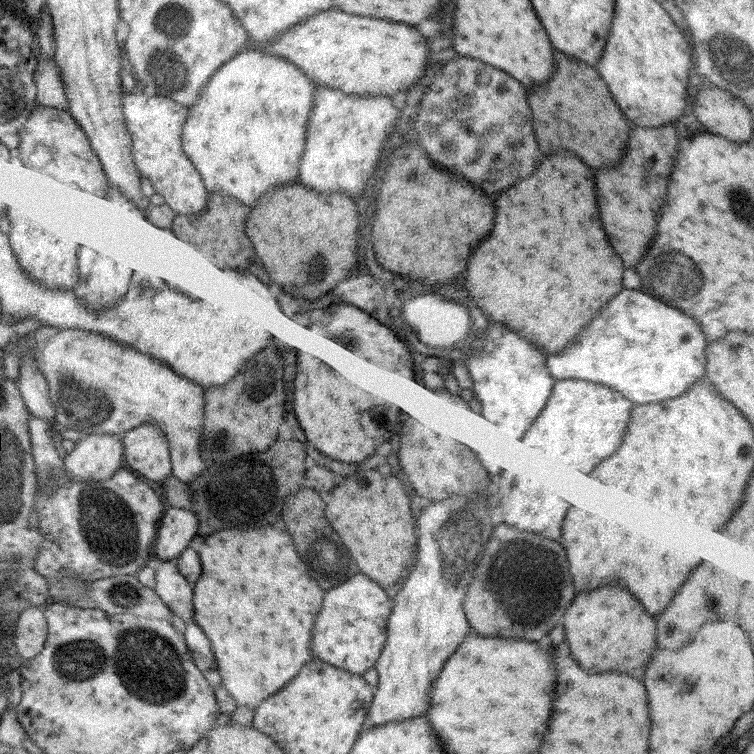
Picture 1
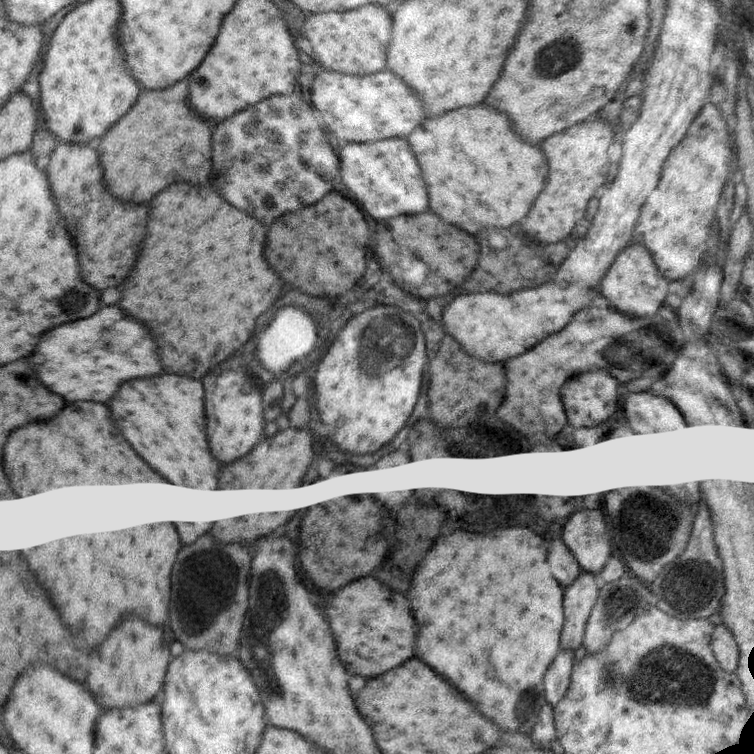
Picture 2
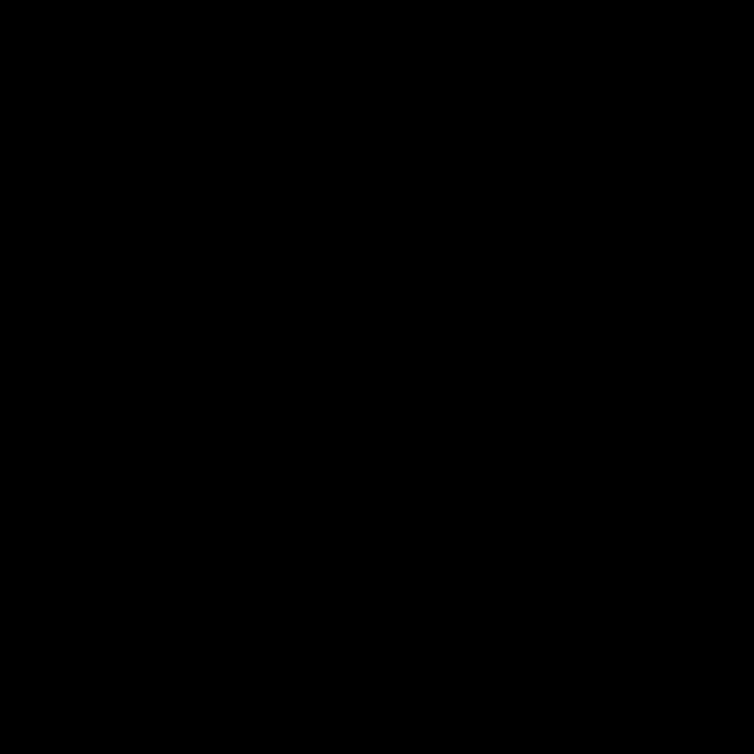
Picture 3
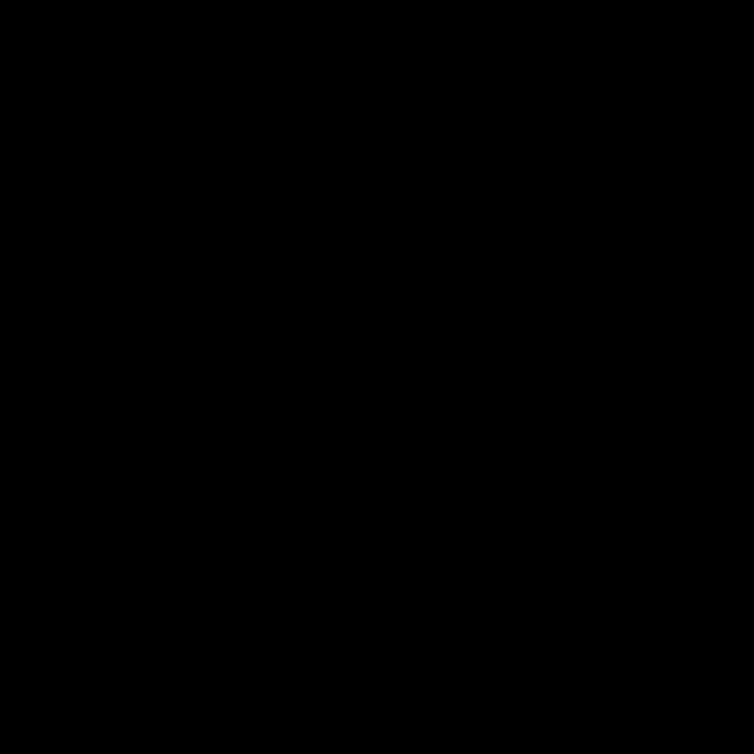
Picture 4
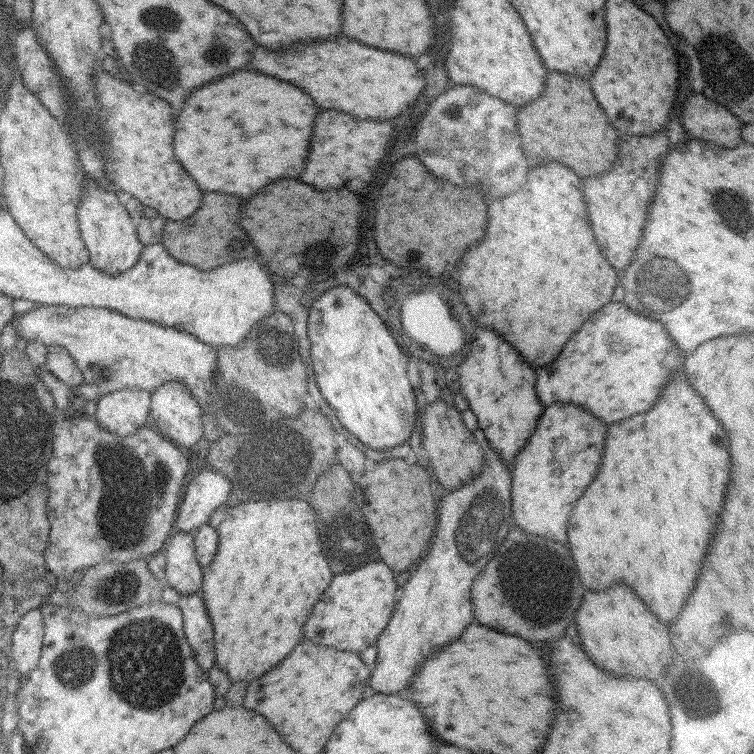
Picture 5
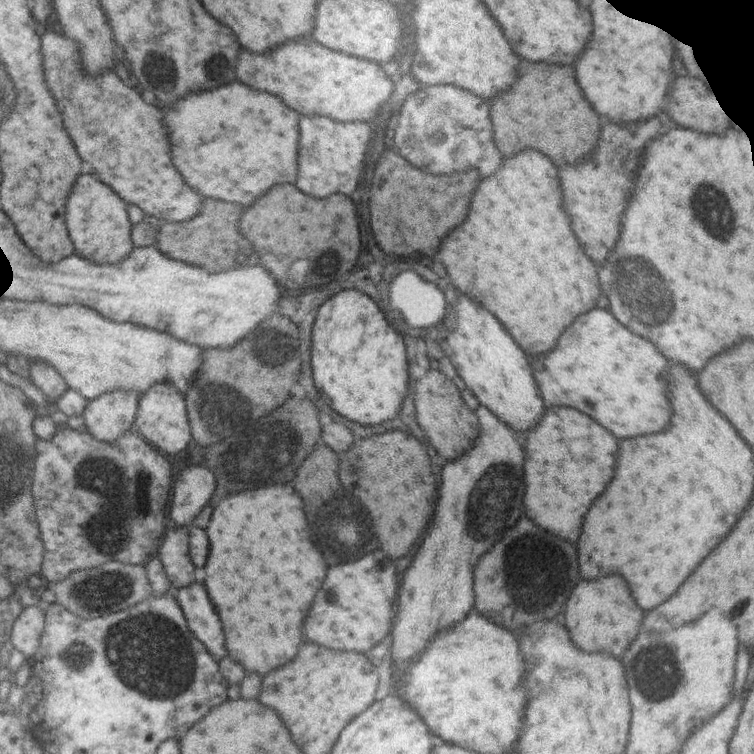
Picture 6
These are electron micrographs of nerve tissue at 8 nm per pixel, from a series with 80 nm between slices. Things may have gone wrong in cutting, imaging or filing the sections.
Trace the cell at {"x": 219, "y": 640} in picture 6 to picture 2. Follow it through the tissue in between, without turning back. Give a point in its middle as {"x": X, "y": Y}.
{"x": 554, "y": 684}

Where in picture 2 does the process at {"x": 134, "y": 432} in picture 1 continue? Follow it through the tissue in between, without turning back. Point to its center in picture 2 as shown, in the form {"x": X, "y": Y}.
{"x": 588, "y": 397}

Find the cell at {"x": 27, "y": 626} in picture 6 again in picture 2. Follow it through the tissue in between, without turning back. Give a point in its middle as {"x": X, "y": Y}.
{"x": 723, "y": 646}

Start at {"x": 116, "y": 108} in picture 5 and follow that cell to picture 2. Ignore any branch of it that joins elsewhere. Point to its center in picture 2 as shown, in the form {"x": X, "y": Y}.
{"x": 577, "y": 156}

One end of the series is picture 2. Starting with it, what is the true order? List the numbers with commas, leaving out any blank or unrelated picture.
2, 1, 5, 6

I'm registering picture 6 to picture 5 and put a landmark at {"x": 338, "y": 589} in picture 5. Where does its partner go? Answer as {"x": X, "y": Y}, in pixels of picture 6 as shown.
{"x": 341, "y": 582}

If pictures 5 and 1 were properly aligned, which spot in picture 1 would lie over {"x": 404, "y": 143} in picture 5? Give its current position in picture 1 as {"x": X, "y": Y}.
{"x": 401, "y": 116}

